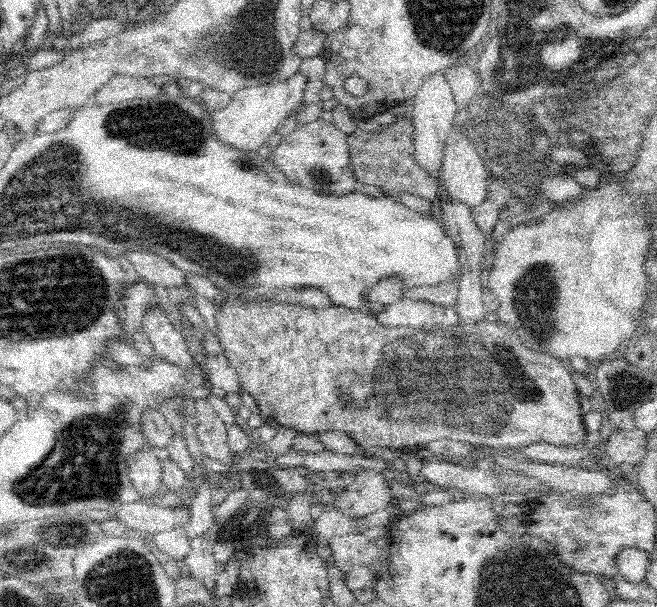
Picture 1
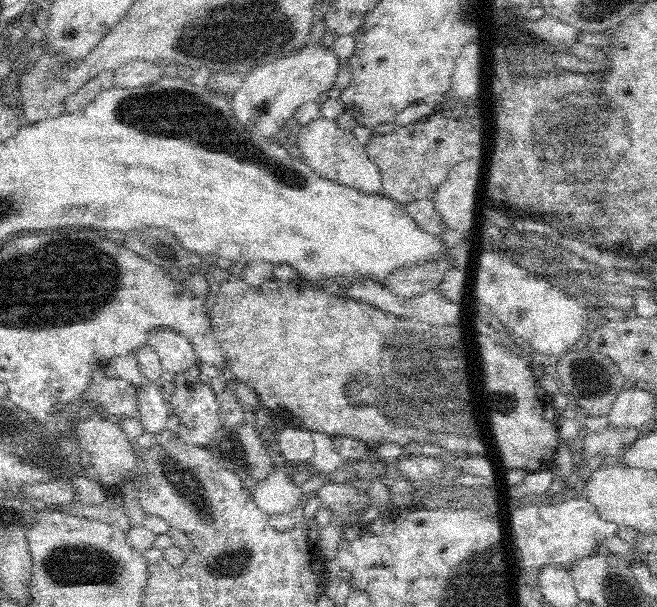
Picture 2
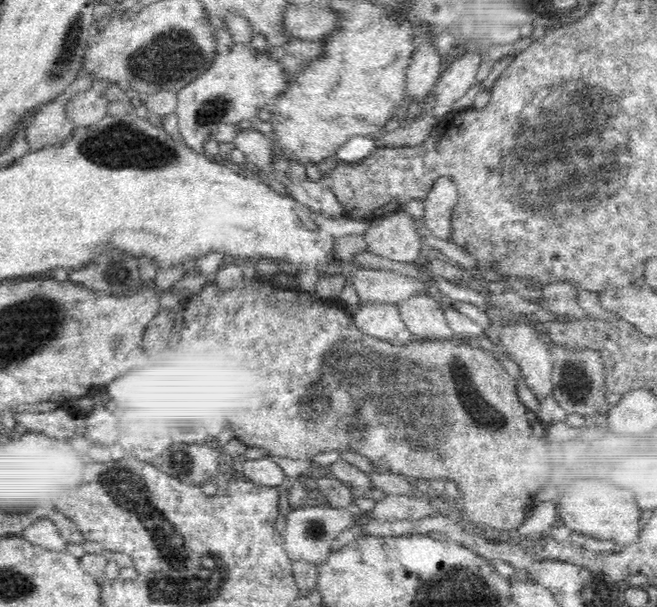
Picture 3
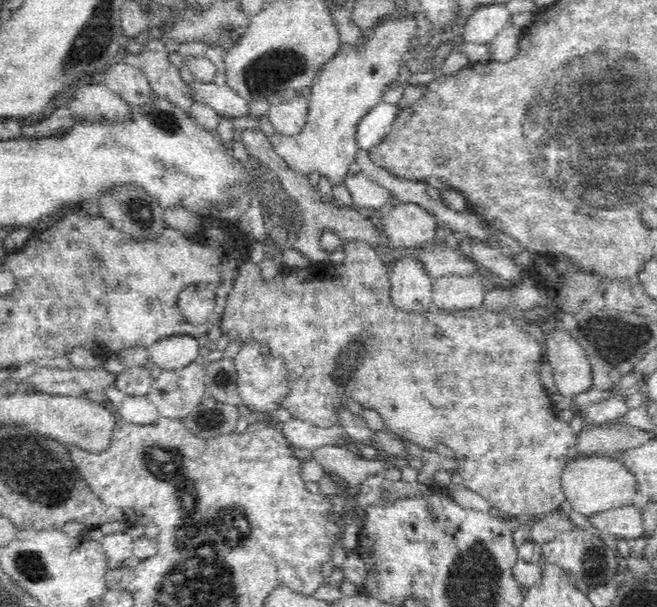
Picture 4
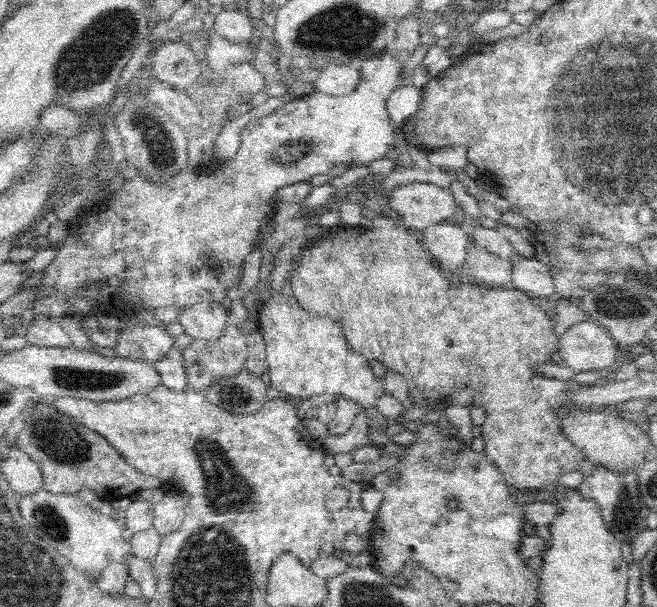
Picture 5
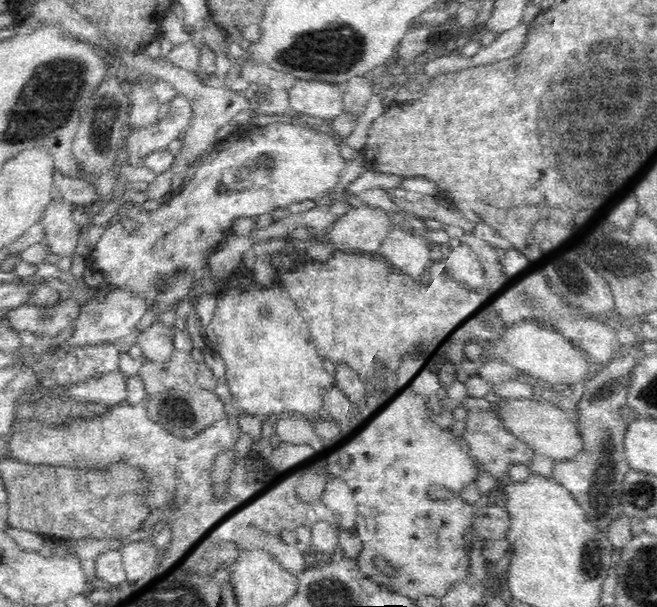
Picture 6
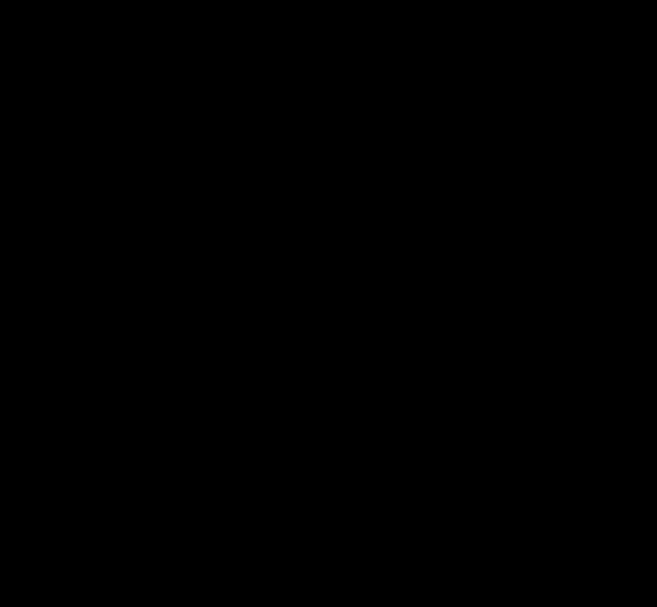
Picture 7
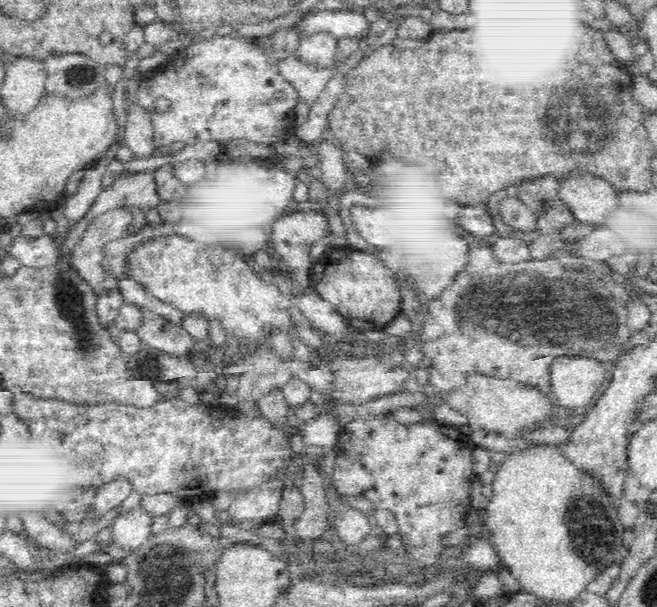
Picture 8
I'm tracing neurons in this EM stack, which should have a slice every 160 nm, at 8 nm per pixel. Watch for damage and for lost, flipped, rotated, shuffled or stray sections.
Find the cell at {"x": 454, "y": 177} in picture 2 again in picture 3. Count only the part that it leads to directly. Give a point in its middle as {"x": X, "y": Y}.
{"x": 395, "y": 238}

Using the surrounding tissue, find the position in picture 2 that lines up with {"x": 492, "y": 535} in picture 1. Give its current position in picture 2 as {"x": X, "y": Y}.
{"x": 482, "y": 546}

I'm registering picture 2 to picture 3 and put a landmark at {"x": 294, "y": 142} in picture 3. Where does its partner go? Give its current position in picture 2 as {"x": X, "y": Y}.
{"x": 350, "y": 116}

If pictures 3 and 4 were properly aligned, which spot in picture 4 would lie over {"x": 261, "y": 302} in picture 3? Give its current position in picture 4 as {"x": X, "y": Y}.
{"x": 296, "y": 292}

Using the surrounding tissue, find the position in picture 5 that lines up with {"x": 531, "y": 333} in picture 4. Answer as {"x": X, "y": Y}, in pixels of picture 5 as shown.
{"x": 554, "y": 312}

